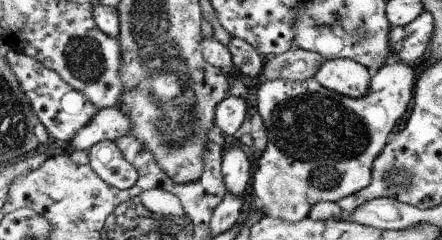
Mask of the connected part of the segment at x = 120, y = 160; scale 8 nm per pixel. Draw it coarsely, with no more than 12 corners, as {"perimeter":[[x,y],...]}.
{"perimeter":[[116,142],[95,143],[90,167],[115,188],[131,188],[137,171]]}

